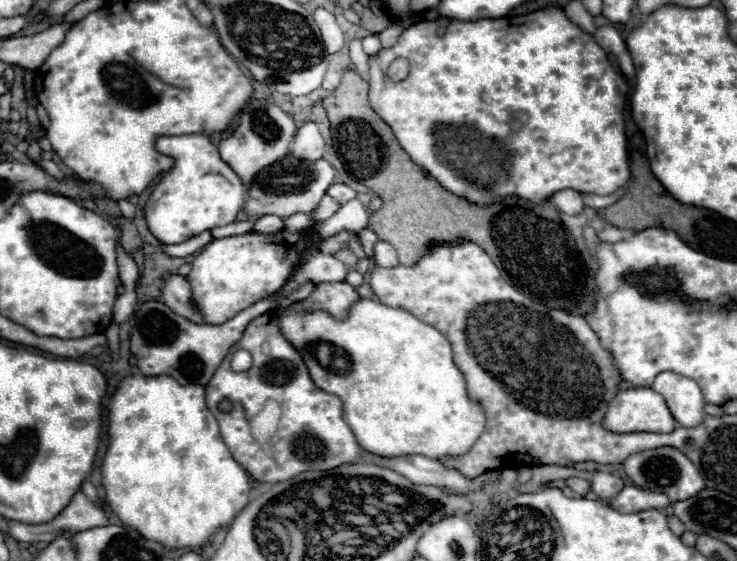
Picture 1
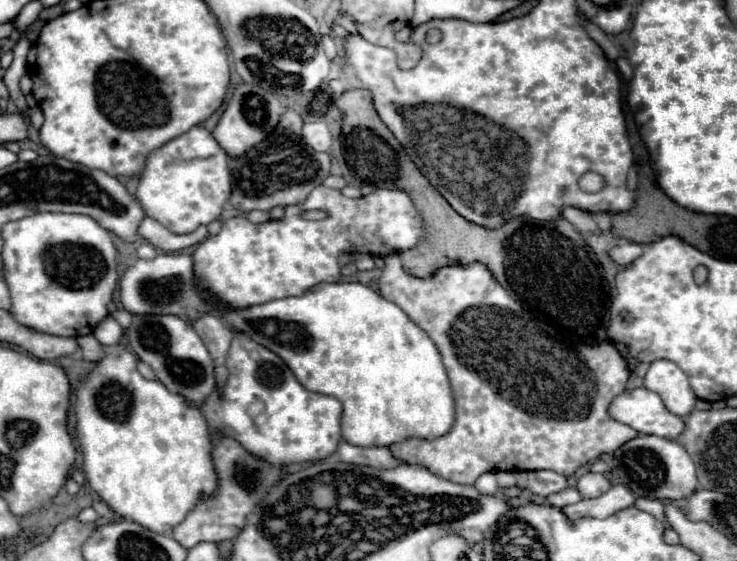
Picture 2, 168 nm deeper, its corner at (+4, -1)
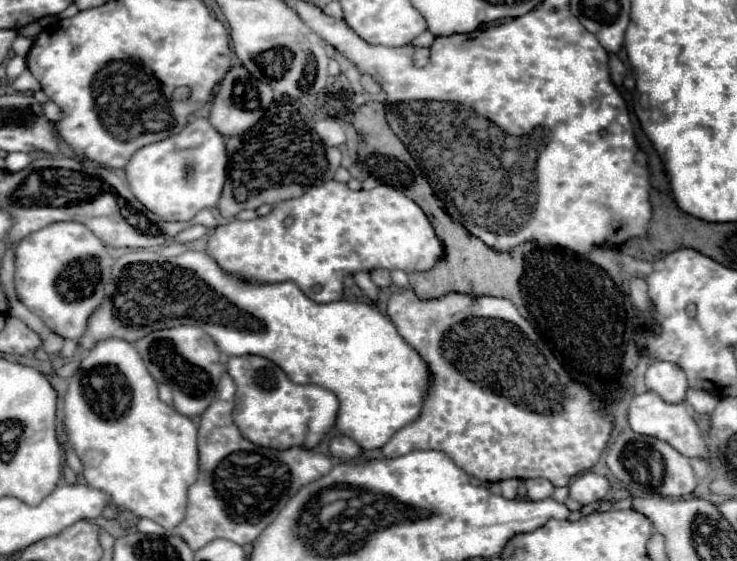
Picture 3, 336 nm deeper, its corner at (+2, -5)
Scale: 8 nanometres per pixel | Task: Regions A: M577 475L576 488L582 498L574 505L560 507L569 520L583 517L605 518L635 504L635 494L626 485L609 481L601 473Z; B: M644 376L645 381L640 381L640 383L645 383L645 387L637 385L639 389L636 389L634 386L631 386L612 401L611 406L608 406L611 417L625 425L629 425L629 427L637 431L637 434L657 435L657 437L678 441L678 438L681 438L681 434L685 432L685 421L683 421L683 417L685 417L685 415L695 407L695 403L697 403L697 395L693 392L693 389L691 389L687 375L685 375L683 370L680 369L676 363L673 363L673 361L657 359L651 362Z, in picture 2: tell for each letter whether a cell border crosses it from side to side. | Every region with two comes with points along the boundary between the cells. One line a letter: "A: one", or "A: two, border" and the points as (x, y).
A: two, border (613, 482), (600, 495), (582, 498)
B: two, border (644, 387), (654, 391), (672, 412), (682, 417)

